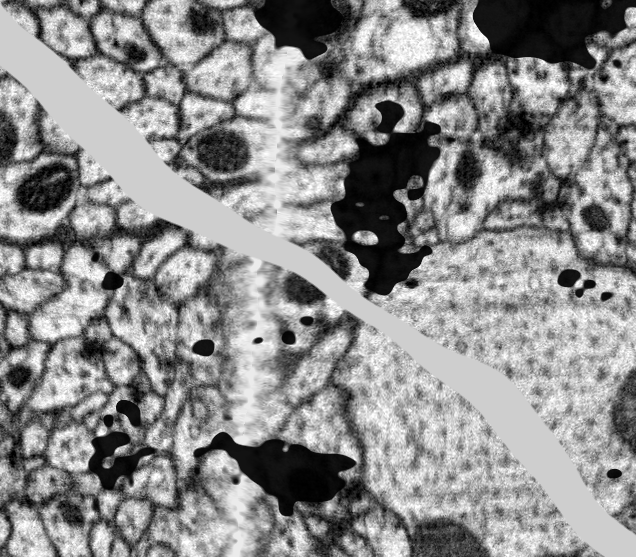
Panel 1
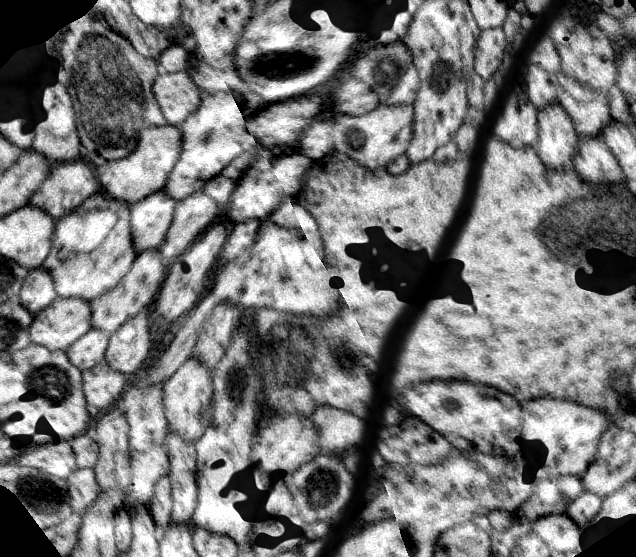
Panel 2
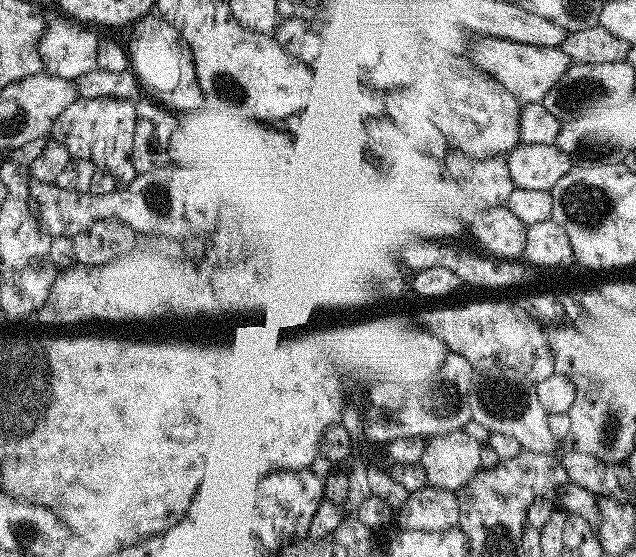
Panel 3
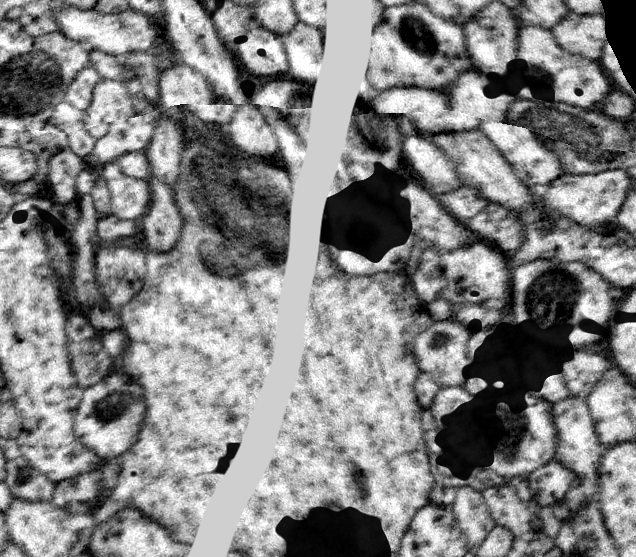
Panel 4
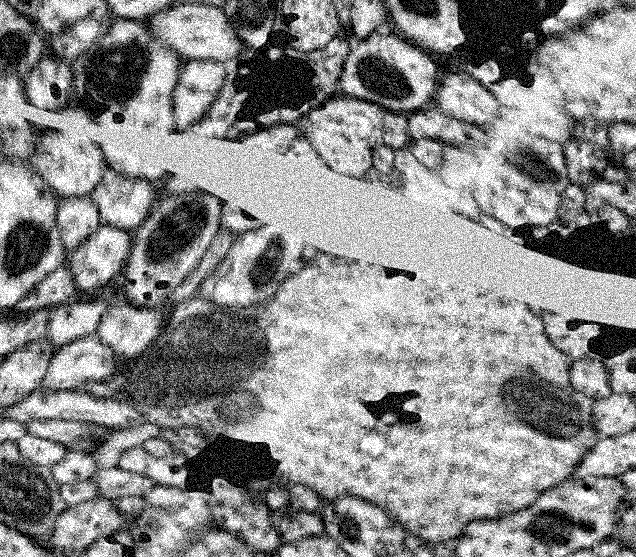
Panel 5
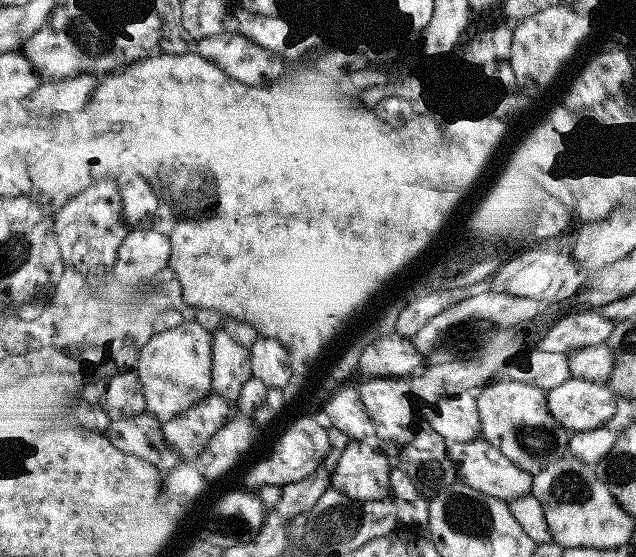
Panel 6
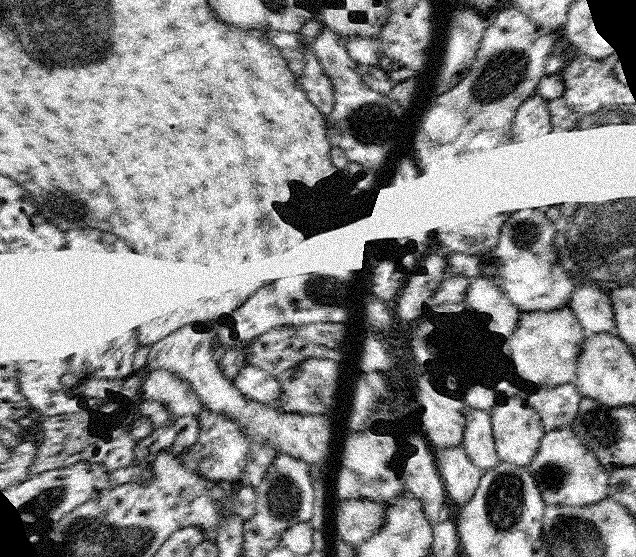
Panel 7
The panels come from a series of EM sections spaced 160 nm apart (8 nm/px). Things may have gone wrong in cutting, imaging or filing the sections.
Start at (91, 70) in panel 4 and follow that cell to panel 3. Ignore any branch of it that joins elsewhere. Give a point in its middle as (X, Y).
(555, 394)

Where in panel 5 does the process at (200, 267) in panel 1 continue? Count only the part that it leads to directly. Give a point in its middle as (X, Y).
(86, 362)

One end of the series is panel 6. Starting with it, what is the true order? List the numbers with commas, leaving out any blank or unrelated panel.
6, 5, 4, 2, 3, 7, 1

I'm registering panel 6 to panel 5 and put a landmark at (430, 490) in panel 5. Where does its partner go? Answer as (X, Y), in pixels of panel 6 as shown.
(180, 91)

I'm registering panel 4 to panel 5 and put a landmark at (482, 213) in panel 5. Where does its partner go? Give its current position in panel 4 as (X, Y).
(431, 416)

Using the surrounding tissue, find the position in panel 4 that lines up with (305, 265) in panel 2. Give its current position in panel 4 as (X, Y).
(352, 265)

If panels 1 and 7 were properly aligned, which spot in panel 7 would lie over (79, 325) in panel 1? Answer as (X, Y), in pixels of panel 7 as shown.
(366, 520)

